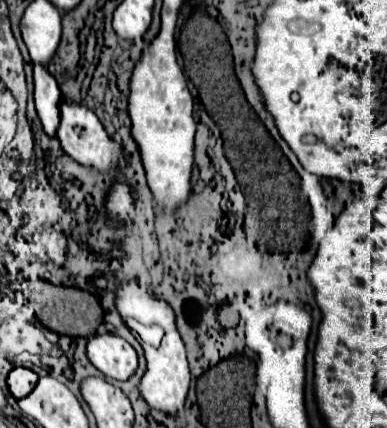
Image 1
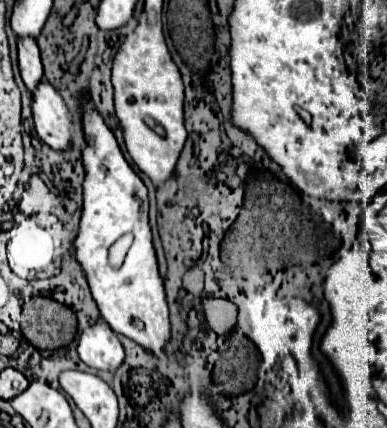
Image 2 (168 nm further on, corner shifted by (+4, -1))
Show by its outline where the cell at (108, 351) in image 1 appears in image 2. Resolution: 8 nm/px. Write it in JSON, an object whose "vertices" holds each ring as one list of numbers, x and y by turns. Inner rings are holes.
{"vertices":[[96,324,80,334,78,340,80,360,96,370,114,372,124,364,124,346,108,324]]}

